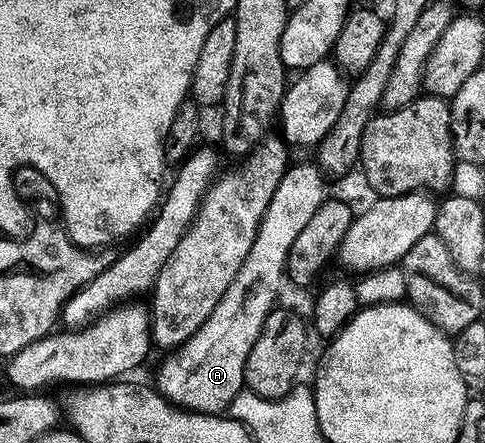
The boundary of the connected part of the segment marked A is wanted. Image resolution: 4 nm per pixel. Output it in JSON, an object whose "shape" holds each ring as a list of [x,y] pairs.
{"shape":[[[315,164],[300,165],[289,168],[288,173],[282,179],[280,186],[274,191],[274,197],[270,207],[266,211],[264,221],[258,231],[258,239],[242,267],[238,271],[238,279],[226,291],[222,303],[214,307],[214,315],[206,319],[202,331],[194,335],[183,347],[169,352],[160,369],[160,385],[158,392],[169,404],[190,413],[207,413],[209,415],[224,415],[231,410],[234,399],[238,394],[245,392],[244,376],[246,375],[246,359],[250,359],[250,351],[254,351],[254,343],[258,343],[258,335],[262,335],[262,327],[266,327],[266,319],[277,308],[280,297],[280,288],[286,285],[288,272],[288,252],[290,247],[302,235],[302,230],[318,215],[318,211],[324,206],[326,194],[324,194],[325,174]]]}

